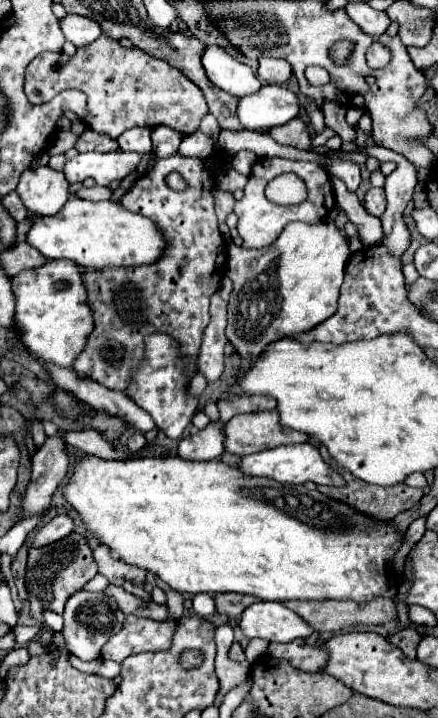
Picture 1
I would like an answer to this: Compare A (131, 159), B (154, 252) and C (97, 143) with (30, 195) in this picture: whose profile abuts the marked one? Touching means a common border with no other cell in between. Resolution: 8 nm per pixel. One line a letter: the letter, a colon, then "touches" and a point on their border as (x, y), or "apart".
A: touches (65, 177)
B: touches (57, 211)
C: apart

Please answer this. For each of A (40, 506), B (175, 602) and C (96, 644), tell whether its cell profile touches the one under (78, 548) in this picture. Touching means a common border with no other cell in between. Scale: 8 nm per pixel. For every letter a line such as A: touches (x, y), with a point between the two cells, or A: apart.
A: apart
B: apart
C: touches (68, 598)

